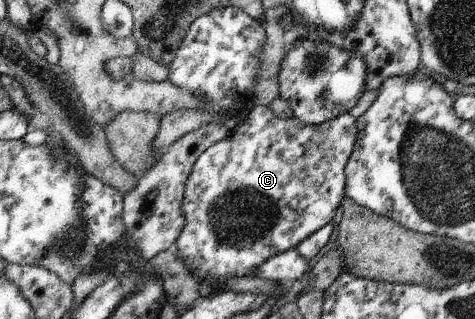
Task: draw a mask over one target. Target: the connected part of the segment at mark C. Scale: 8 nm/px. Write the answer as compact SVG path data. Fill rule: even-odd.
M255 104L249 114L245 116L245 120L231 131L227 137L220 140L219 143L209 147L203 155L197 159L195 167L193 167L191 178L187 182L187 192L185 192L183 200L183 211L187 222L184 224L183 230L180 232L177 243L177 256L181 258L184 265L188 268L193 278L198 283L198 294L204 299L212 297L224 290L225 284L233 278L242 276L253 276L257 268L259 268L266 260L269 260L276 254L293 250L297 248L305 239L308 239L314 232L323 228L326 224L332 222L337 212L341 200L345 197L344 192L347 186L347 164L355 150L357 132L357 118L351 112L342 114L336 119L320 125L305 125L302 121L294 116L288 119L278 117L273 114L272 110L265 105Z

